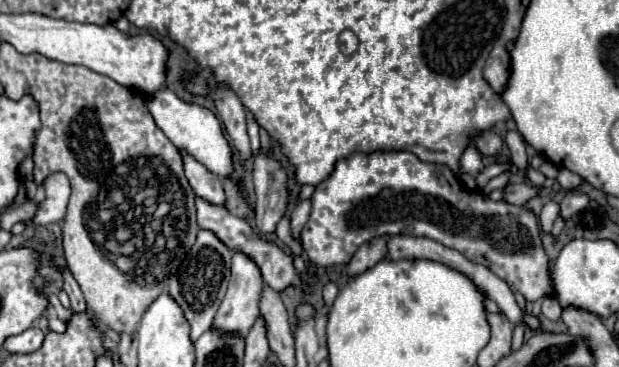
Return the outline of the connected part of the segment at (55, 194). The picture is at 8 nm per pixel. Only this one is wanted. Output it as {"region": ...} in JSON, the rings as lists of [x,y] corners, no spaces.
{"region":[[[52,173],[44,181],[46,189],[46,201],[40,203],[38,213],[34,217],[34,225],[48,225],[48,223],[60,223],[66,215],[68,199],[72,193],[70,181],[64,173]]]}

